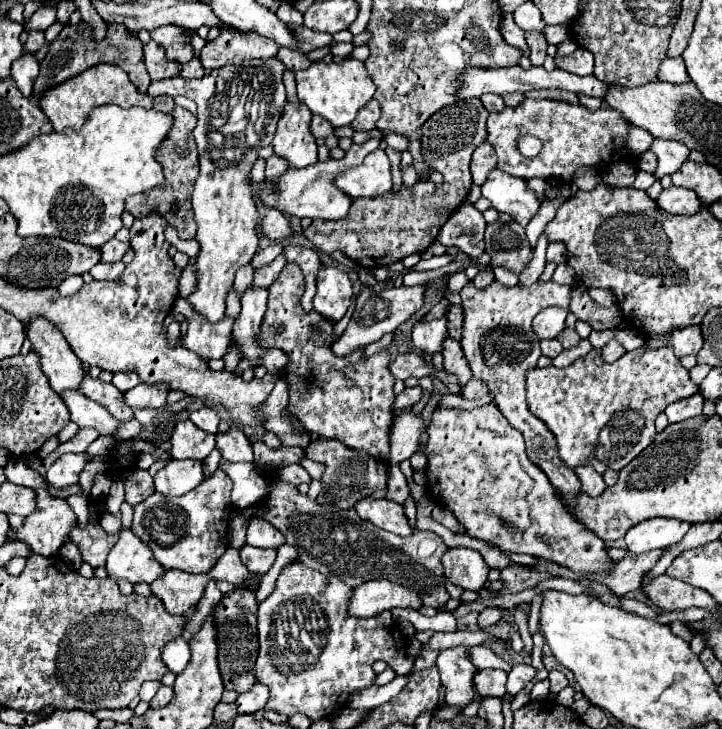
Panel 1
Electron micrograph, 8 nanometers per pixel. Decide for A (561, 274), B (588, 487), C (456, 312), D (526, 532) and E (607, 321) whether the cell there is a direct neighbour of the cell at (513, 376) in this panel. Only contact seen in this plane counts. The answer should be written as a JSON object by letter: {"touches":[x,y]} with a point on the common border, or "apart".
{"A":{"touches":[561,283]},"B":{"touches":[578,479]},"C":{"touches":[463,322]},"D":{"touches":[525,448]},"E":{"touches":[570,298]}}

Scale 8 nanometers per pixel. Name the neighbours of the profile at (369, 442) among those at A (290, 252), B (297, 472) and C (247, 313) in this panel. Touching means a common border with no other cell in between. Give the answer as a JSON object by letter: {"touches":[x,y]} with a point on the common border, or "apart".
{"A":{"touches":[304,287]},"B":"apart","C":{"touches":[262,322]}}

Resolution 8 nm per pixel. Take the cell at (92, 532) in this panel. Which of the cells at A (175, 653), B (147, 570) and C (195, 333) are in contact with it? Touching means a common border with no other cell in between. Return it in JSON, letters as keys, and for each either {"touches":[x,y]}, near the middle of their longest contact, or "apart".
{"A":"apart","B":{"touches":[110,550]},"C":"apart"}

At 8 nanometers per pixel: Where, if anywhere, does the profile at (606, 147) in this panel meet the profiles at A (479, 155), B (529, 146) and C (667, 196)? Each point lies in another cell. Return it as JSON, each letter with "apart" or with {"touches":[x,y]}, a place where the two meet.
{"A":{"touches":[494,151]},"B":{"touches":[522,153]},"C":"apart"}

